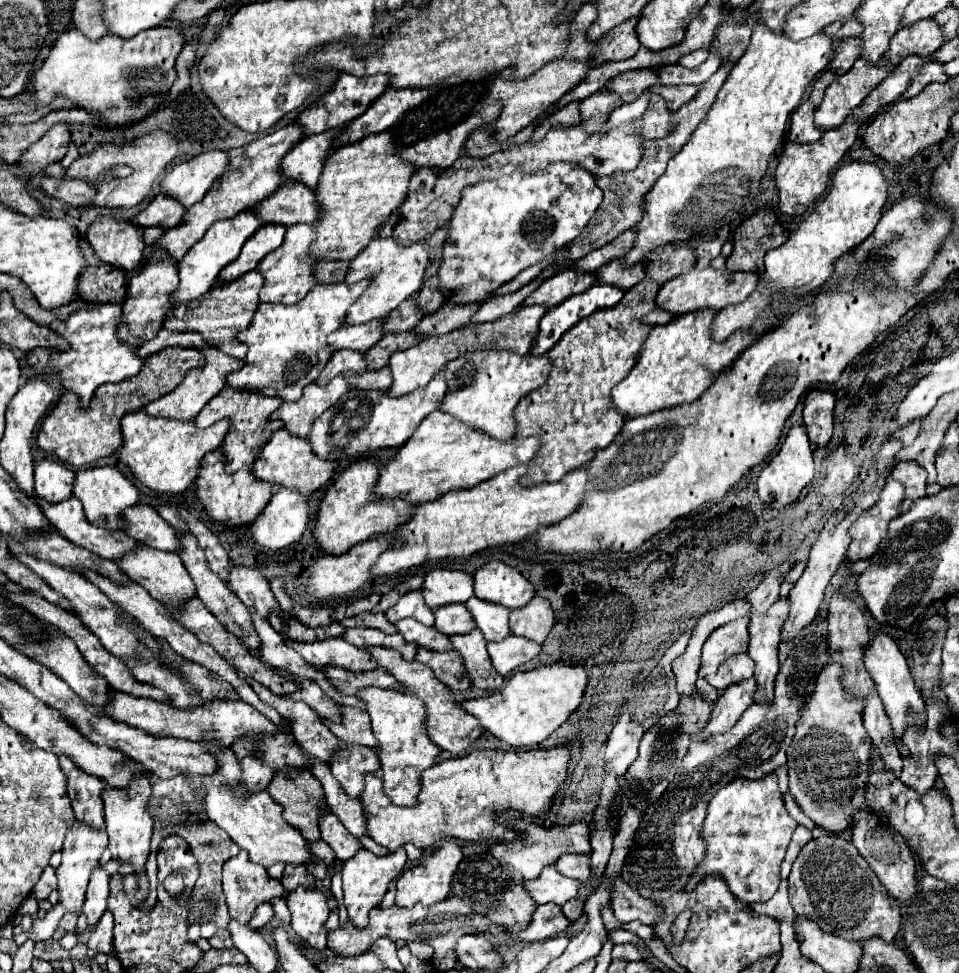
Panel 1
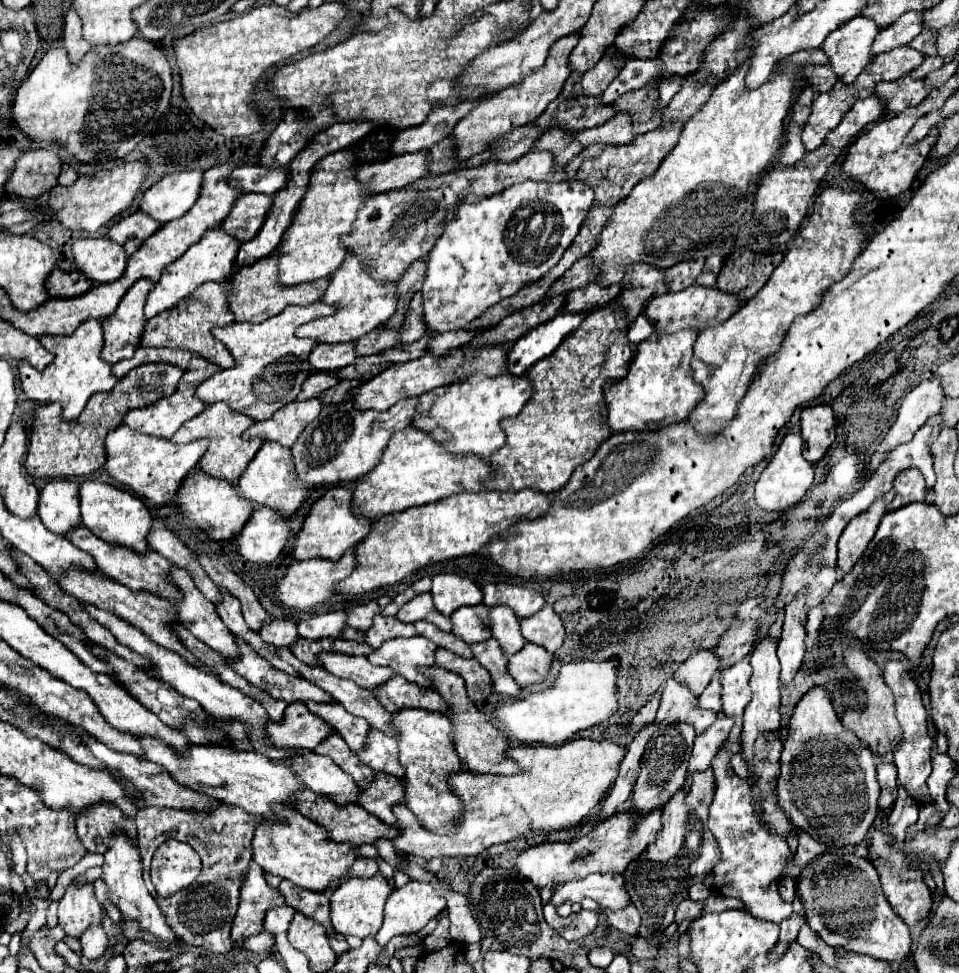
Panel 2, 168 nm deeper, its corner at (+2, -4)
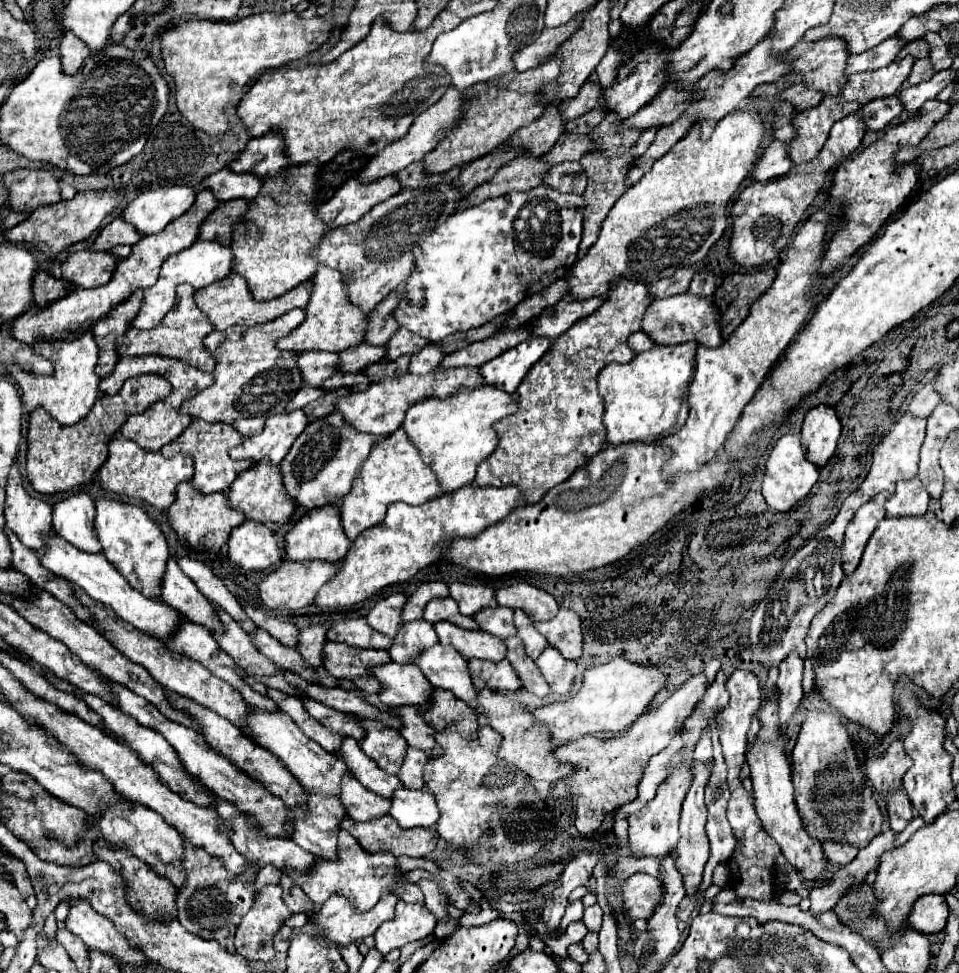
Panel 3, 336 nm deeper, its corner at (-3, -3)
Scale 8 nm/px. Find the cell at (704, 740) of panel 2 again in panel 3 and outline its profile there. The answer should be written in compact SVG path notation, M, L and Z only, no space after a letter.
M694 761L692 765L692 771L694 771L694 781L692 781L692 787L684 799L684 805L682 805L682 817L680 817L680 841L678 845L674 847L674 853L676 853L676 869L680 871L682 879L684 879L684 887L686 887L686 895L694 895L702 883L702 873L704 873L704 865L710 857L710 843L708 843L708 837L706 837L706 817L708 817L708 811L706 811L706 805L704 805L704 787L708 783L708 777L712 773L712 769L708 769L706 765L700 765L698 761Z

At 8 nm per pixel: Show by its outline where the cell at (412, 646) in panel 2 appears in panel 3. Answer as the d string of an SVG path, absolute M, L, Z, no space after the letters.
M442 643L426 649L416 657L414 665L422 667L422 673L438 689L452 691L458 699L466 701L474 709L474 683L470 677L468 661L454 647L444 647Z

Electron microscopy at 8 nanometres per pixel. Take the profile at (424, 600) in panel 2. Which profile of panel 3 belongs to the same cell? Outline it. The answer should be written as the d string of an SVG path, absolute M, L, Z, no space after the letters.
M446 597L446 599L432 599L428 605L426 605L426 611L424 611L424 619L430 621L430 623L438 623L438 621L450 621L462 629L470 629L470 631L476 631L480 629L478 623L474 623L472 617L462 617L460 611L458 611L458 603L454 603L454 599Z

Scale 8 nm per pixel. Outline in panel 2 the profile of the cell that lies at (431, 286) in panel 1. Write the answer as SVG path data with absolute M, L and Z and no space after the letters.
M421 308L419 310L411 310L405 316L405 322L401 326L401 342L415 342L417 338L421 338L427 332L425 324L421 324Z

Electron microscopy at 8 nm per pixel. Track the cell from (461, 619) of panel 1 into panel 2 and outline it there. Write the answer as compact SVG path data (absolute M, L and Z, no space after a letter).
M477 604L477 606L461 606L457 608L457 612L453 612L451 624L453 630L451 634L465 640L467 644L475 644L475 642L483 642L489 638L489 616L487 616L487 606L485 604Z

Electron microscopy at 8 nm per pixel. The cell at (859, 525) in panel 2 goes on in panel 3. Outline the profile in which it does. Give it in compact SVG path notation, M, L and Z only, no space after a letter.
M878 493L874 495L866 505L862 505L852 521L846 527L844 533L844 543L842 543L842 567L844 573L850 575L856 571L862 551L866 547L866 541L874 533L876 525L884 519L884 501L888 493Z

